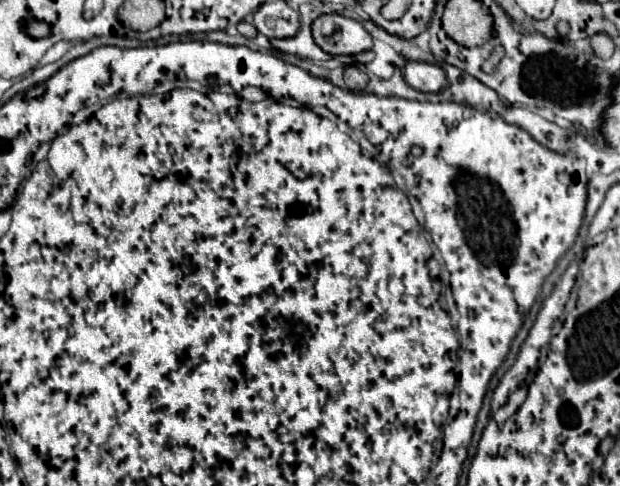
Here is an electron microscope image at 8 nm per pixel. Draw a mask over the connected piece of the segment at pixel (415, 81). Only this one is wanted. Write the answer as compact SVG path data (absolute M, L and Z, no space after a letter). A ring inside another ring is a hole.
M405 62L403 66L405 82L421 92L441 92L447 88L447 76L437 64L425 62Z

